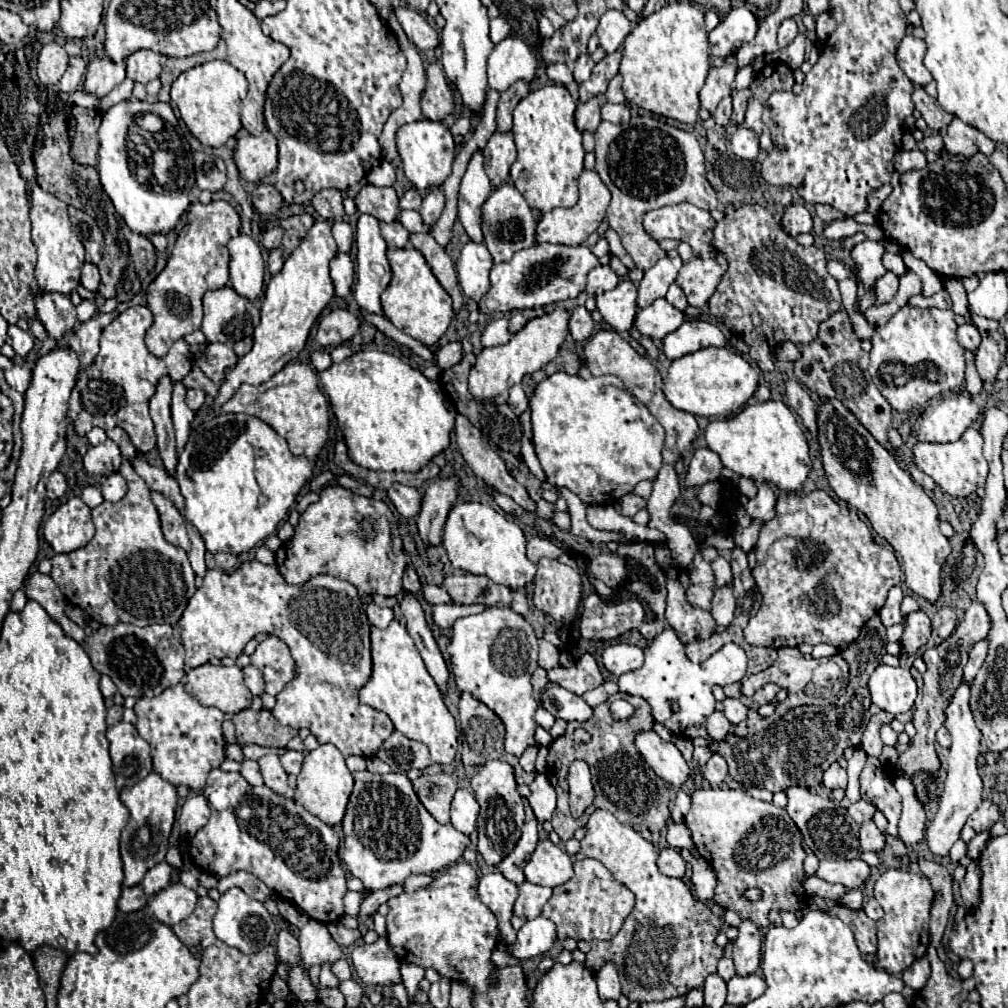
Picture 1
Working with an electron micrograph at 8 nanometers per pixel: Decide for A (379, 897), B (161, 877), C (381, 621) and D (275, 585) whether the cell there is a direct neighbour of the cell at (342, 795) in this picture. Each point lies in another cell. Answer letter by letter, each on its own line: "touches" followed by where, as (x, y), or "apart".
A: apart
B: apart
C: apart
D: touches (336, 747)

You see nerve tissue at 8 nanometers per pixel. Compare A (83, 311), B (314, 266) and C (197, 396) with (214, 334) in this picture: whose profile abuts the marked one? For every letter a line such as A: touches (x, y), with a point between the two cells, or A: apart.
A: apart
B: touches (259, 320)
C: apart

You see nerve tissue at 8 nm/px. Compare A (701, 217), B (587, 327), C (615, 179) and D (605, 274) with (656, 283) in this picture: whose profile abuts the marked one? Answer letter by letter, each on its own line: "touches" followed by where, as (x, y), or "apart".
A: touches (678, 272)
B: apart
C: touches (655, 263)
D: apart

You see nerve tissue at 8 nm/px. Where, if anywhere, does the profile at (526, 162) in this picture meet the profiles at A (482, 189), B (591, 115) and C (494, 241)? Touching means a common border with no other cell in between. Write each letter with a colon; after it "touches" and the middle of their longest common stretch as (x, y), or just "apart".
A: apart
B: touches (574, 119)
C: touches (522, 195)

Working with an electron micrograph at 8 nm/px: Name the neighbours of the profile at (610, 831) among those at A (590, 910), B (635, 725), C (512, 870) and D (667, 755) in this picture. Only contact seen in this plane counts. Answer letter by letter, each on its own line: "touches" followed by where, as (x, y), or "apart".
A: touches (620, 883)
B: touches (618, 819)
C: apart
D: apart

